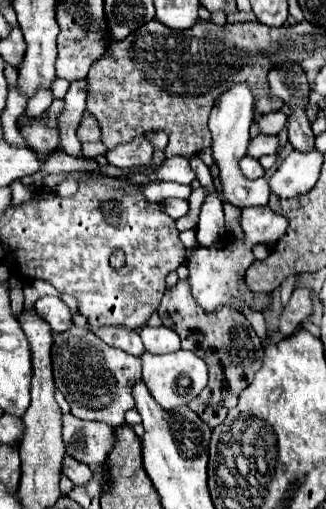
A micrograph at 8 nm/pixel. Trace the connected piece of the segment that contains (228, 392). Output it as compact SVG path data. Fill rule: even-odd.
M178 280L176 286L166 288L158 314L164 326L176 330L176 334L182 340L182 348L198 354L208 364L208 372L210 372L208 386L188 406L210 428L222 424L226 412L236 406L238 394L246 388L246 384L254 380L254 374L260 368L262 362L260 338L256 336L250 322L238 310L222 306L216 308L214 312L206 312L204 308L200 308L194 296L190 294L188 280Z

